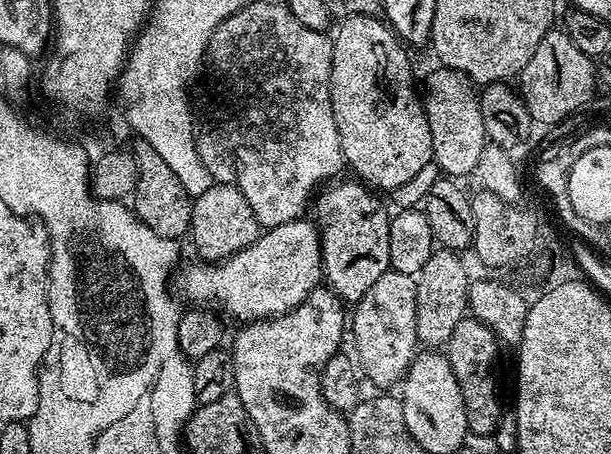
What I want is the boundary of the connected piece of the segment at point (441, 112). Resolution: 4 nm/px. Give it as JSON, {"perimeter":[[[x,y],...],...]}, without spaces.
{"perimeter":[[[439,65],[437,69],[427,76],[426,90],[424,86],[424,105],[428,116],[428,132],[432,132],[434,162],[439,166],[443,175],[459,176],[458,174],[467,174],[467,176],[470,176],[477,168],[481,152],[488,145],[486,129],[484,128],[484,116],[480,116],[479,91],[468,76],[450,70],[444,65]]]}

